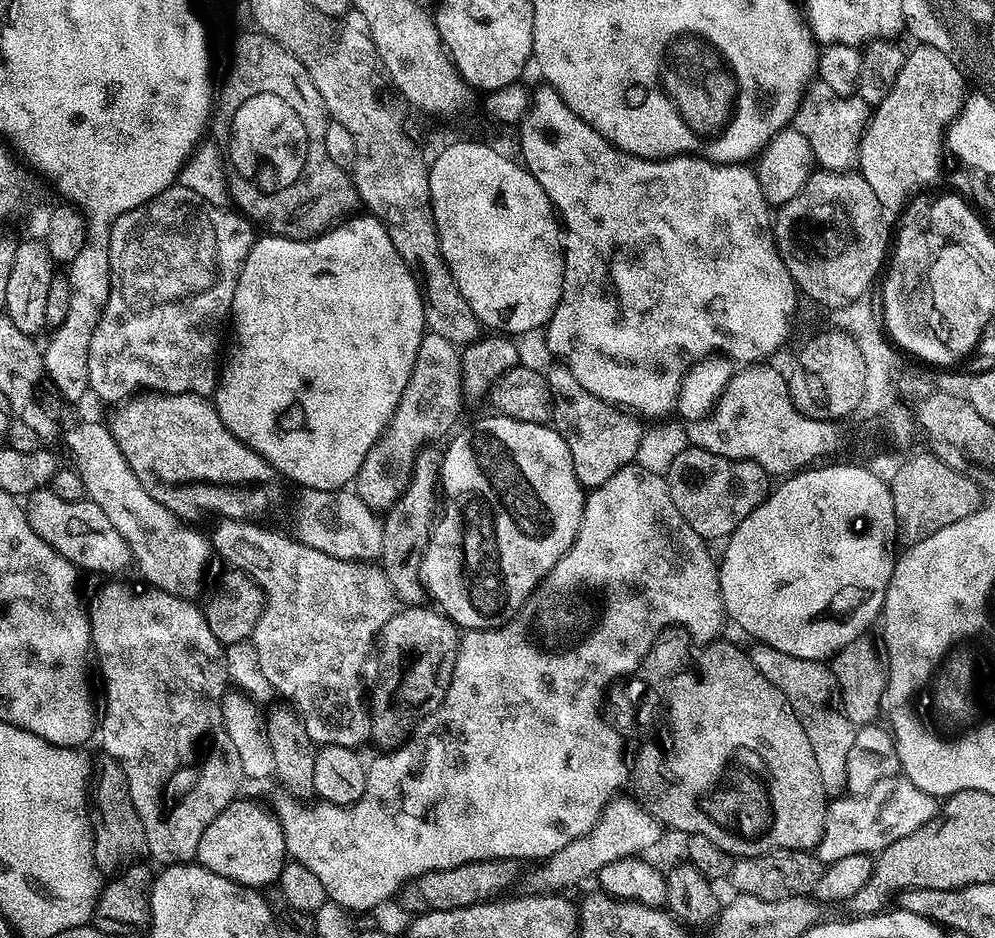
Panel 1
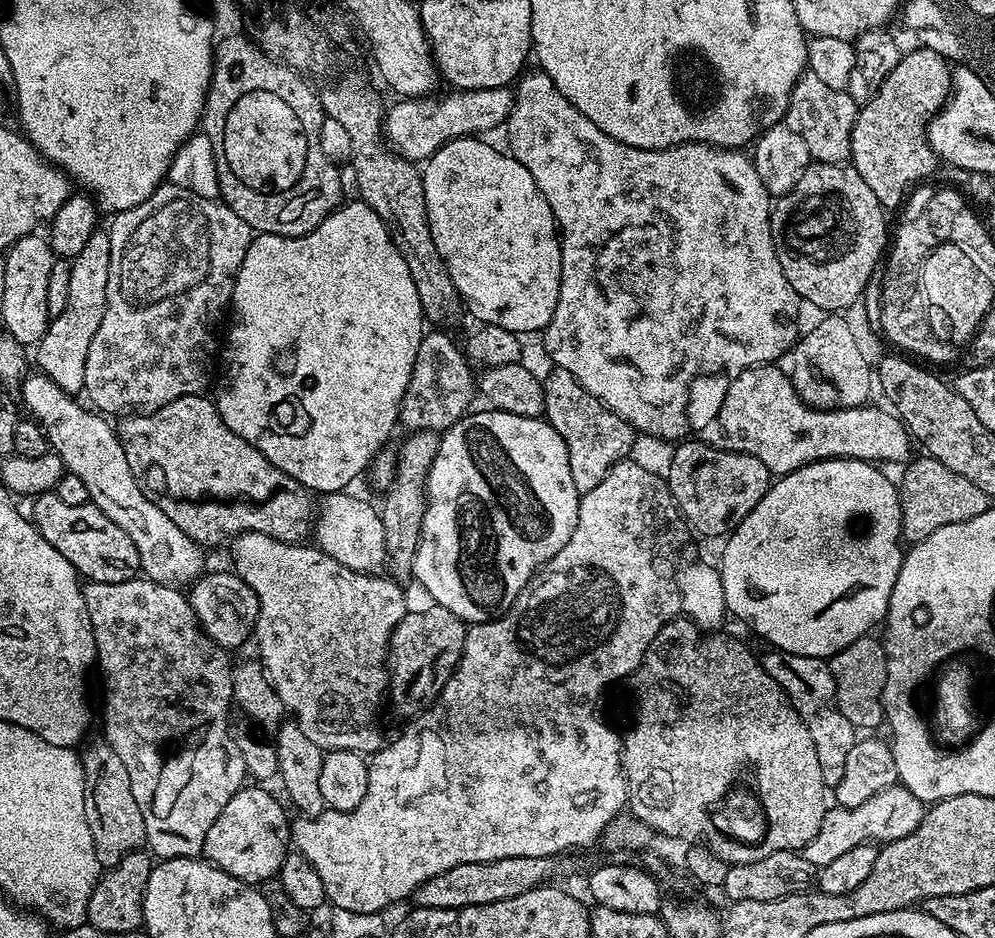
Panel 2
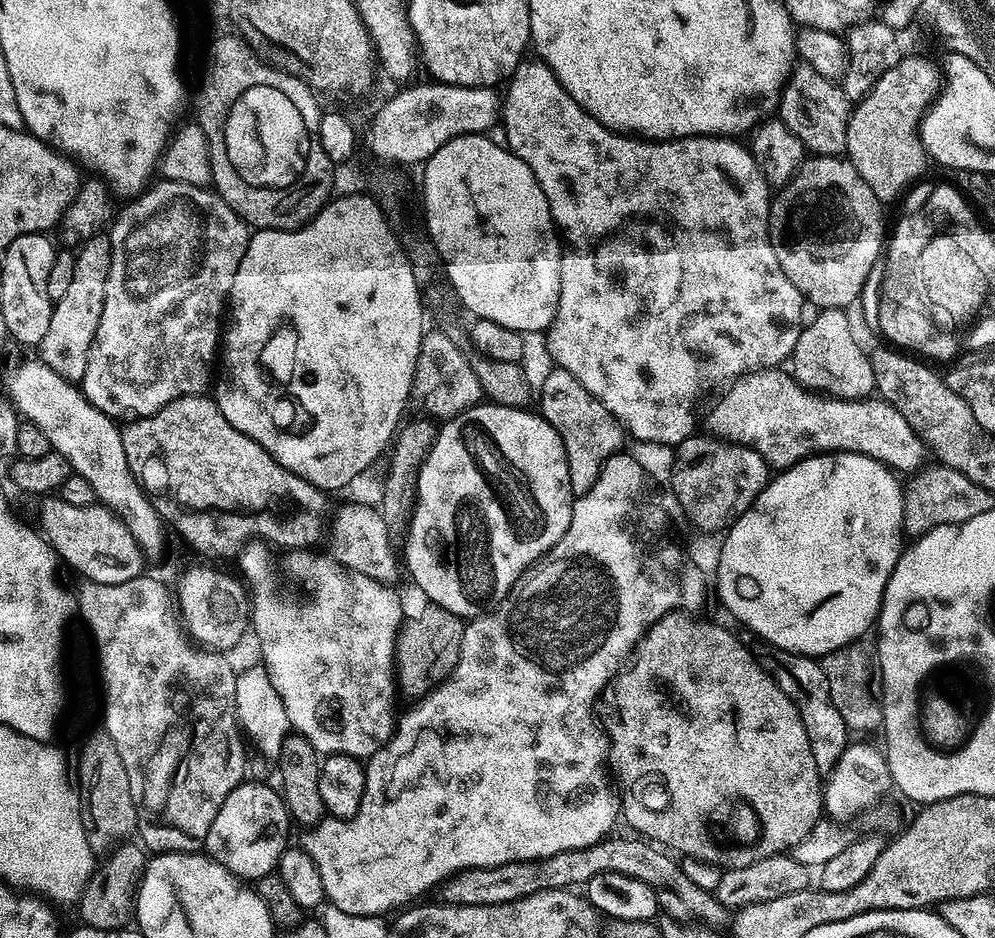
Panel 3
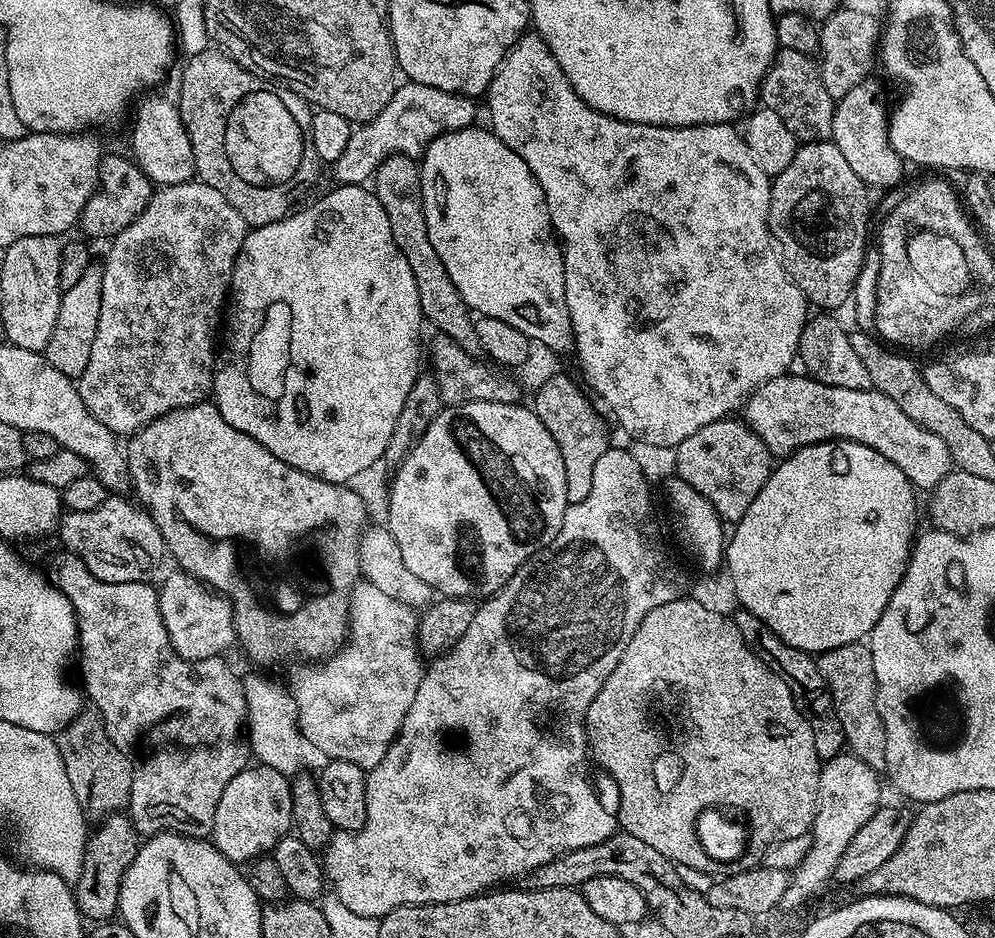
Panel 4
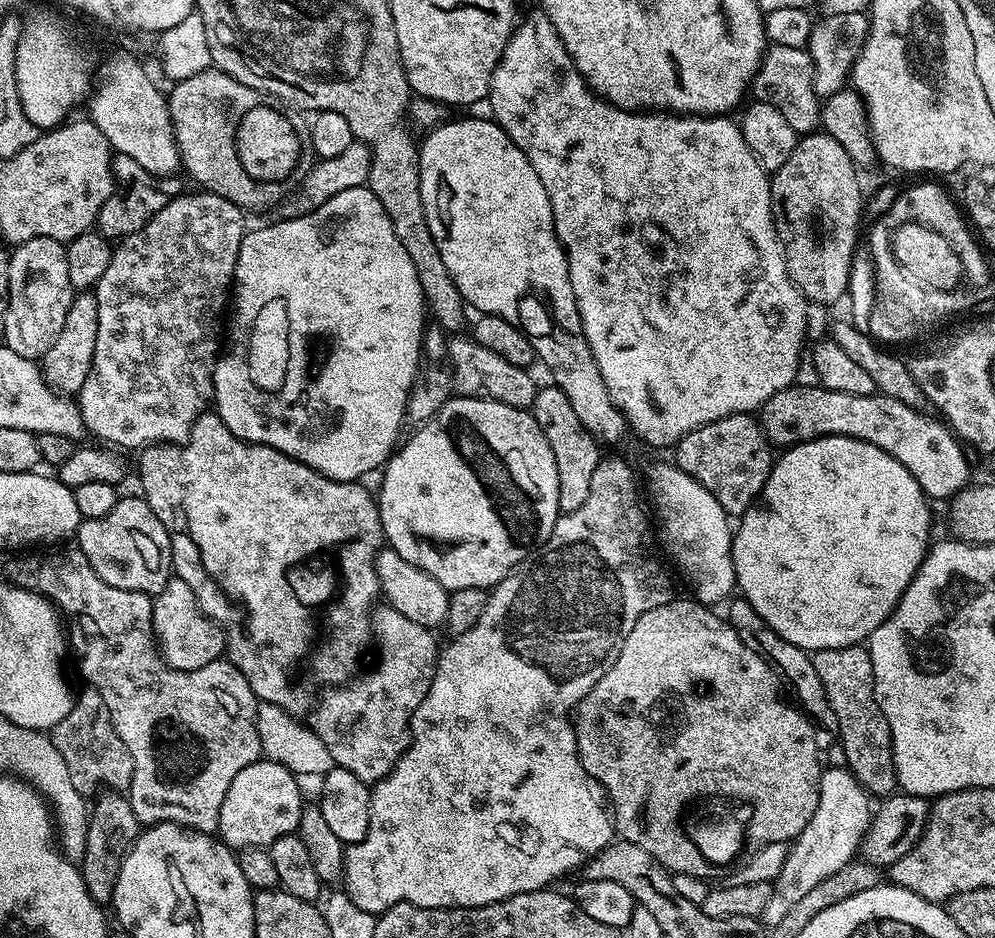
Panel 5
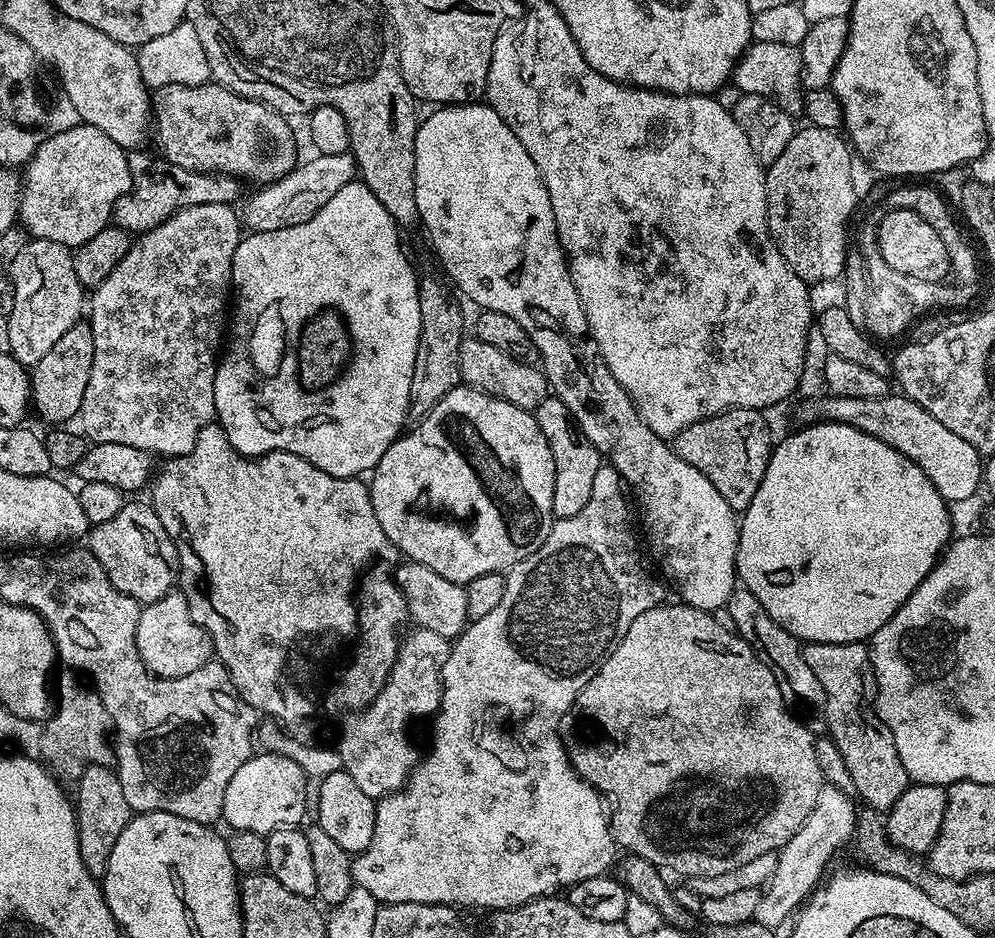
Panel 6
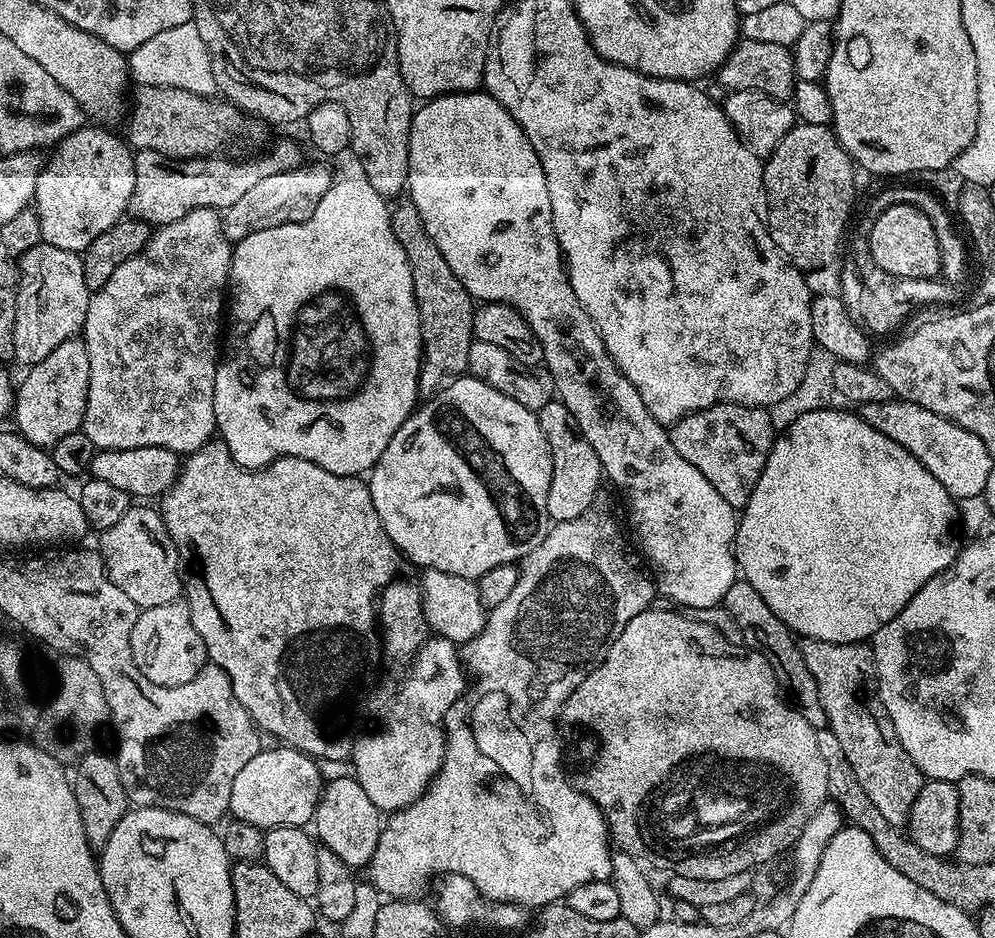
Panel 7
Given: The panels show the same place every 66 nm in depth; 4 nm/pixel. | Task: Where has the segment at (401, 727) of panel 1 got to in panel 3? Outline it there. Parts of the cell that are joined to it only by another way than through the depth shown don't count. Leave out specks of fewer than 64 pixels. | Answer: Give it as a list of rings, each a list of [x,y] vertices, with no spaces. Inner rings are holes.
[[[428,606],[417,620],[409,619],[396,639],[399,689],[411,698],[428,695],[454,670],[462,650],[465,621],[450,610]]]

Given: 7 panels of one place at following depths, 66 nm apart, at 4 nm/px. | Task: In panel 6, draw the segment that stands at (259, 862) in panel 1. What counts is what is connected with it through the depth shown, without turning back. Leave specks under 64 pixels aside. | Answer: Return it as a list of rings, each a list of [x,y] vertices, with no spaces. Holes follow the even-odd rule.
[[[257,751],[246,762],[242,762],[242,766],[238,766],[234,778],[230,778],[230,786],[226,786],[226,798],[222,802],[223,823],[228,823],[229,829],[238,832],[253,832],[263,837],[267,837],[269,832],[279,828],[291,828],[299,825],[300,819],[307,812],[309,815],[310,812],[308,784],[310,784],[310,778],[302,770],[302,766],[298,766],[298,762],[277,752]]]

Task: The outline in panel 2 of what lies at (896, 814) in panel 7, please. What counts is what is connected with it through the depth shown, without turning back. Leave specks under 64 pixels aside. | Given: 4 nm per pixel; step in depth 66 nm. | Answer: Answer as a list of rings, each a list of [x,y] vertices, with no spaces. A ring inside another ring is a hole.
[[[869,634],[850,642],[838,654],[828,660],[828,669],[836,683],[836,705],[842,714],[846,714],[846,722],[856,729],[876,728],[885,723],[884,718],[884,683],[886,682],[886,658],[884,645],[875,635]]]

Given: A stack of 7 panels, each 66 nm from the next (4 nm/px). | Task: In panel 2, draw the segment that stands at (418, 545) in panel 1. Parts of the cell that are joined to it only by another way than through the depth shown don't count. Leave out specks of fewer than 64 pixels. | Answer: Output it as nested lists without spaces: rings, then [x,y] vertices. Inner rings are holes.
[[[422,430],[412,432],[409,440],[398,448],[396,457],[396,479],[392,481],[391,488],[387,489],[384,508],[379,509],[382,518],[382,530],[386,534],[386,554],[388,555],[387,567],[392,568],[391,575],[397,581],[404,582],[412,576],[412,563],[416,547],[420,541],[422,518],[426,503],[426,485],[430,466],[438,454],[441,433]]]

